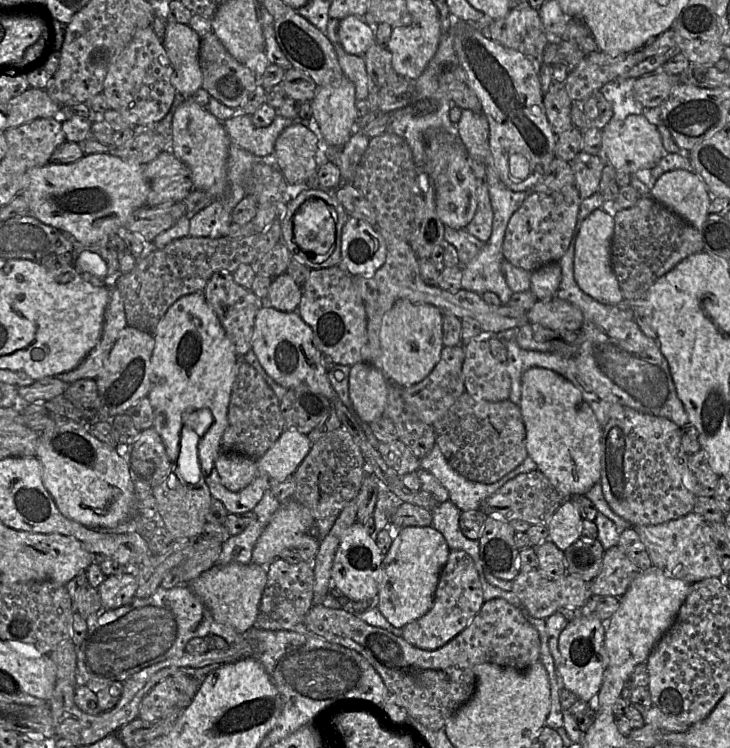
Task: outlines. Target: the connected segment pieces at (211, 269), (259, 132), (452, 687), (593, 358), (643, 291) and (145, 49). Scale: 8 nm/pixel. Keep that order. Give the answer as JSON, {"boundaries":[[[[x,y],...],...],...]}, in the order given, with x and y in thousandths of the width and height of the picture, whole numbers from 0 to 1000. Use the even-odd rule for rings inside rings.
{"boundaries":[[[[378,290],[356,311],[338,317],[318,318],[305,316],[300,318],[255,316],[237,321],[221,333],[212,333],[197,345],[186,345],[185,357],[175,365],[164,368],[159,376],[171,413],[174,436],[210,447],[216,430],[222,426],[230,412],[247,397],[278,390],[290,368],[303,361],[319,365],[330,353],[344,353],[355,348],[385,321],[385,295]]],[[[325,150],[323,154],[304,164],[314,182],[315,191],[356,210],[373,207],[384,178],[401,166],[422,168],[434,180],[436,187],[442,187],[429,155],[423,160],[416,160],[411,156],[390,158],[379,152],[368,168],[351,170],[345,164],[342,154]]],[[[692,801],[664,803],[644,834],[601,868],[585,870],[560,861],[521,838],[508,837],[473,814],[427,809],[416,838],[452,860],[495,874],[525,908],[533,925],[541,928],[568,961],[590,976],[608,975],[614,961],[638,940],[652,921],[651,892],[675,886],[719,897],[740,882],[740,852],[715,818]]],[[[816,257],[808,263],[799,266],[785,310],[781,329],[774,341],[766,349],[770,373],[762,397],[790,409],[799,420],[799,432],[792,443],[792,471],[785,477],[771,477],[762,473],[718,468],[710,463],[705,455],[692,459],[695,465],[695,497],[700,509],[697,535],[712,540],[714,504],[716,499],[729,492],[740,491],[756,495],[782,511],[797,527],[799,533],[814,551],[822,570],[826,572],[834,563],[834,549],[838,541],[849,540],[866,545],[877,552],[912,559],[930,571],[947,568],[936,539],[930,533],[925,513],[921,507],[915,484],[904,468],[900,455],[886,451],[868,428],[864,413],[852,414],[845,409],[827,408],[807,394],[801,393],[786,370],[788,322],[797,297],[815,281],[830,278],[826,259]]],[[[879,262],[867,277],[838,283],[837,352],[858,401],[884,398],[904,370],[938,345],[963,336],[959,309],[890,262]]],[[[207,35],[189,41],[156,86],[152,87],[140,123],[151,144],[164,150],[181,168],[211,167],[230,151],[241,126],[234,111],[234,84],[225,60],[218,55]]]]}

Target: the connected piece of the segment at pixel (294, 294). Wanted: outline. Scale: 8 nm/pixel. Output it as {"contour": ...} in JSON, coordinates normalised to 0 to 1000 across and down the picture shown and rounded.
{"contour":[[[390,364],[373,373],[360,408],[368,406],[386,417],[407,417],[412,397],[412,384]]]}

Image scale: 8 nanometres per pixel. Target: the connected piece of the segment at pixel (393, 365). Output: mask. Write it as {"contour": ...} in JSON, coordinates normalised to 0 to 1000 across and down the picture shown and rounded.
{"contour":[[[545,401],[530,416],[521,439],[523,497],[527,505],[547,516],[559,517],[577,511],[603,481],[605,465],[607,420],[600,412],[582,405]]]}

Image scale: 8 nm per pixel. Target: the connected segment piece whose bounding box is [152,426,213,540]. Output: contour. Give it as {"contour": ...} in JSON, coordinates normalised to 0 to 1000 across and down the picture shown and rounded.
{"contour":[[[249,570],[247,582],[247,608],[236,619],[226,639],[208,652],[212,666],[216,690],[222,694],[222,702],[232,710],[237,719],[271,719],[275,717],[282,690],[288,679],[290,663],[281,643],[273,612],[273,582],[263,571]]]}

